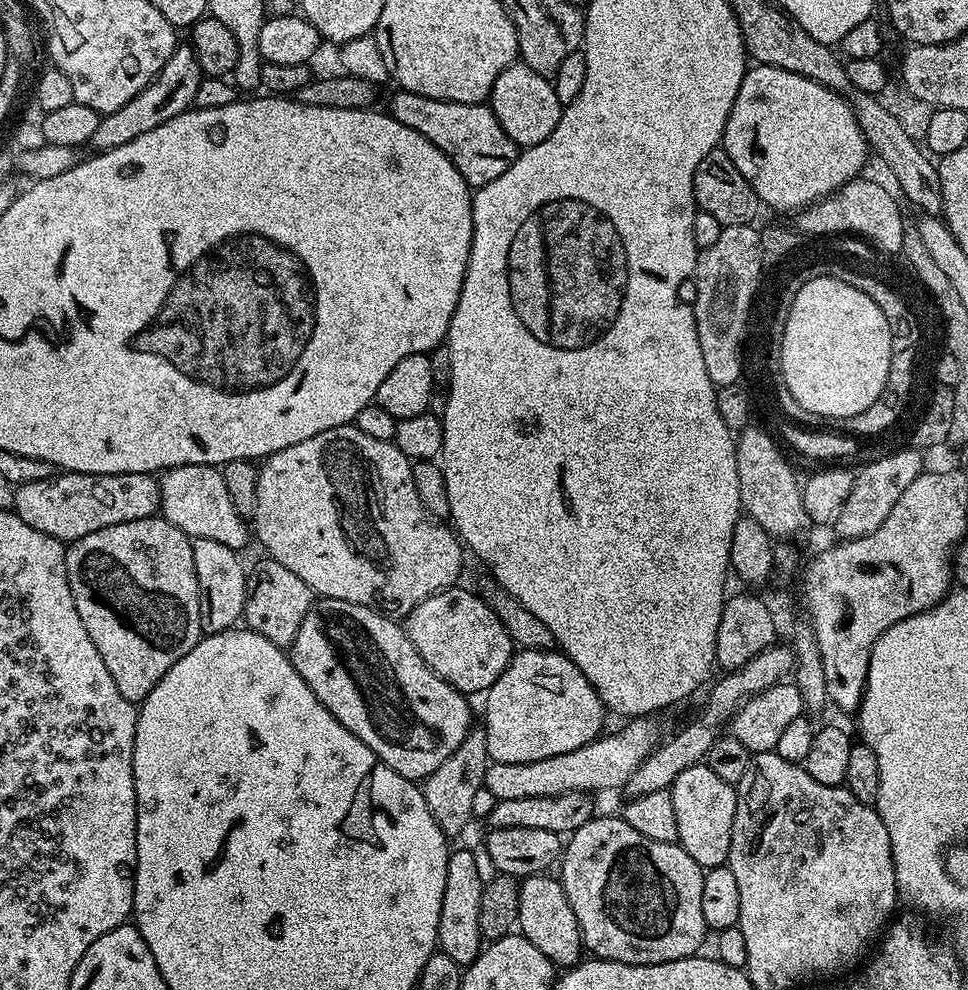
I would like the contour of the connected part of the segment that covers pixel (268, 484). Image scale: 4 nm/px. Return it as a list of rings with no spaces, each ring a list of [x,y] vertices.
[[[355,423],[343,424],[334,430],[322,430],[322,434],[314,434],[314,438],[306,438],[306,442],[298,442],[294,446],[286,446],[286,450],[278,450],[272,456],[263,457],[258,468],[258,496],[256,498],[256,515],[254,517],[254,536],[260,539],[271,559],[277,560],[286,570],[298,574],[302,582],[317,597],[326,600],[341,600],[354,602],[358,606],[372,608],[376,612],[383,612],[385,616],[406,618],[414,606],[426,602],[434,594],[453,587],[464,568],[466,548],[459,535],[447,523],[441,522],[422,506],[422,498],[418,498],[418,490],[414,487],[413,461],[398,450],[398,446],[391,440],[370,438],[370,434],[362,434]]]

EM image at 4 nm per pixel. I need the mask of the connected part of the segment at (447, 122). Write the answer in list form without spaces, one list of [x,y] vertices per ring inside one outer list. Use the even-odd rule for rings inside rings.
[[[396,90],[392,101],[386,105],[388,115],[393,116],[402,126],[410,126],[410,130],[418,130],[424,140],[434,142],[450,162],[462,174],[462,178],[473,189],[486,186],[486,182],[494,182],[498,174],[506,174],[518,155],[518,146],[502,130],[498,118],[492,113],[487,103],[463,104],[462,102],[446,102],[426,98],[422,94]]]

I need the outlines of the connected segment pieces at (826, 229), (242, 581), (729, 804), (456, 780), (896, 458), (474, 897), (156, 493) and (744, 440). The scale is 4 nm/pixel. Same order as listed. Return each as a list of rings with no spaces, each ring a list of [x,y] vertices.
[[[857,178],[843,184],[838,192],[832,192],[809,208],[795,213],[795,227],[808,238],[851,234],[870,242],[881,253],[899,253],[906,231],[904,216],[900,213],[901,201],[895,195],[892,197],[882,185],[864,179]]]
[[[211,538],[192,540],[194,550],[194,574],[198,574],[198,594],[200,605],[200,631],[204,634],[227,632],[237,627],[244,619],[246,606],[246,586],[248,572],[239,560],[237,549],[222,546],[222,542],[213,542]]]
[[[701,762],[690,766],[690,770],[682,770],[678,778],[674,778],[670,789],[674,798],[674,818],[678,818],[678,843],[681,848],[698,862],[702,869],[719,868],[727,865],[731,856],[730,838],[732,837],[732,827],[734,826],[734,814],[736,813],[736,788],[733,785],[722,782],[714,770],[710,770],[707,763]]]
[[[473,727],[468,737],[434,770],[434,774],[424,777],[422,791],[426,798],[426,806],[430,806],[430,814],[434,814],[434,822],[438,822],[445,836],[455,838],[468,823],[474,820],[472,807],[474,806],[474,794],[484,787],[484,775],[489,766],[488,747],[484,737],[483,727]]]
[[[908,448],[898,453],[892,453],[879,464],[869,465],[865,463],[861,472],[855,473],[850,498],[842,506],[842,510],[836,515],[834,529],[836,528],[837,537],[845,540],[853,540],[855,536],[868,536],[890,515],[890,510],[894,510],[894,502],[902,498],[902,490],[914,482],[921,472],[925,471],[926,464],[919,451]]]
[[[467,847],[449,851],[446,862],[446,890],[442,894],[442,910],[438,918],[439,951],[446,953],[454,962],[467,966],[480,957],[482,937],[478,926],[478,910],[482,910],[484,883],[477,873],[474,854]]]
[[[61,471],[42,482],[19,485],[12,508],[26,526],[34,526],[34,530],[42,530],[42,534],[50,534],[55,540],[71,542],[106,526],[157,515],[160,512],[160,482],[150,472],[91,476],[85,472]]]
[[[749,426],[735,437],[740,507],[747,519],[758,522],[773,538],[796,536],[810,521],[802,502],[802,484],[796,481],[796,472],[788,465],[780,448],[757,426]]]

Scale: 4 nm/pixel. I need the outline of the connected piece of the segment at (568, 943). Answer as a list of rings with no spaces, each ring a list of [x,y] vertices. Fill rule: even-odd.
[[[552,874],[526,876],[519,881],[520,897],[518,898],[519,935],[525,936],[557,969],[567,970],[579,964],[585,955],[584,939],[578,926],[578,918],[574,918],[574,906],[570,906],[570,898],[566,898],[566,890],[559,879]]]

